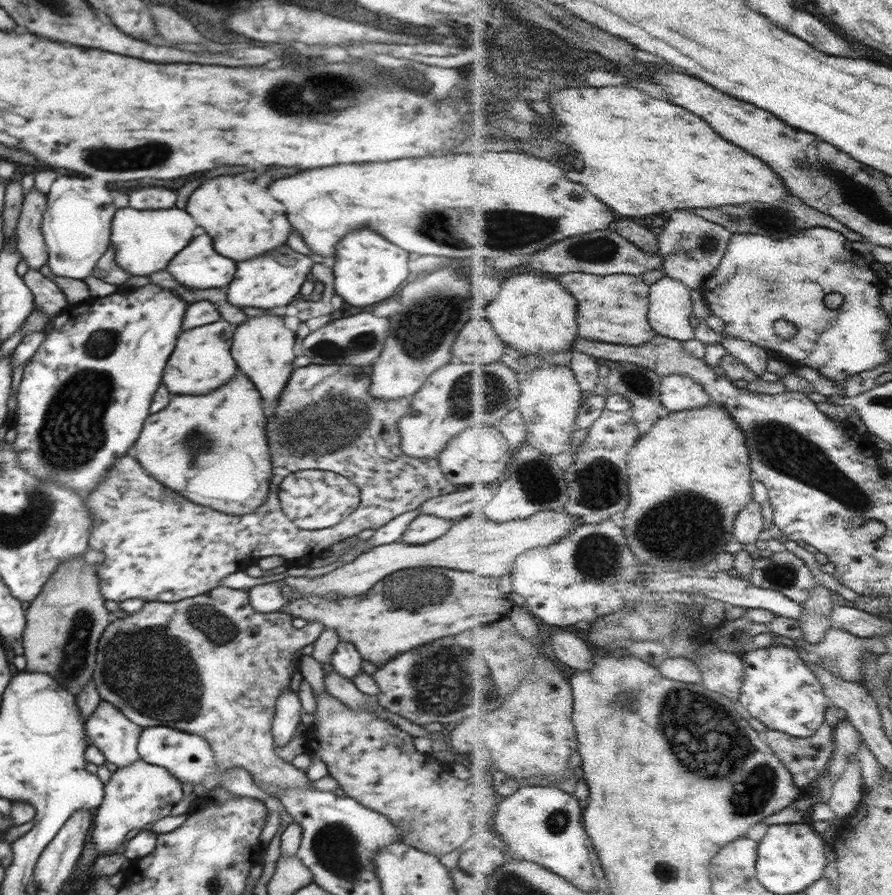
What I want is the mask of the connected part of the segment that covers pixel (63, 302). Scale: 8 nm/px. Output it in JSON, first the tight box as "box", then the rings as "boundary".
{"box":[22,269,68,320],"boundary":[[[28,269],[22,278],[25,285],[30,288],[35,307],[39,312],[50,315],[54,320],[67,308],[68,302],[61,289],[55,282],[44,277],[39,270]]]}

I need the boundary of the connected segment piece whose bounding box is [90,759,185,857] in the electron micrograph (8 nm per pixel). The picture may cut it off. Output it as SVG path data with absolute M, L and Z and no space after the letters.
M141 759L126 768L118 768L105 784L105 797L95 810L90 832L92 841L98 847L99 856L117 853L116 847L122 845L130 834L169 816L174 805L184 796L182 784L166 768L147 764Z

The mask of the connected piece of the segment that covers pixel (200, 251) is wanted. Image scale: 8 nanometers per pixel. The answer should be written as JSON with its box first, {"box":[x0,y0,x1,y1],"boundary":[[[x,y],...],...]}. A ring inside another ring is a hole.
{"box":[165,234,236,288],"boundary":[[[208,234],[193,239],[167,264],[165,269],[182,286],[188,288],[222,288],[236,272],[236,262],[220,256]]]}

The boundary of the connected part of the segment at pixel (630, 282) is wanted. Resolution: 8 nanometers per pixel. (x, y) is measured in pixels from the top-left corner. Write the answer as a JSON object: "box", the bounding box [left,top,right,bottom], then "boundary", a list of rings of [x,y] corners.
{"box":[562,272,659,346],"boundary":[[[586,272],[564,274],[562,284],[576,292],[580,300],[580,334],[590,340],[604,340],[614,344],[641,346],[652,343],[659,336],[649,317],[652,288],[644,276],[619,274],[598,276]]]}

